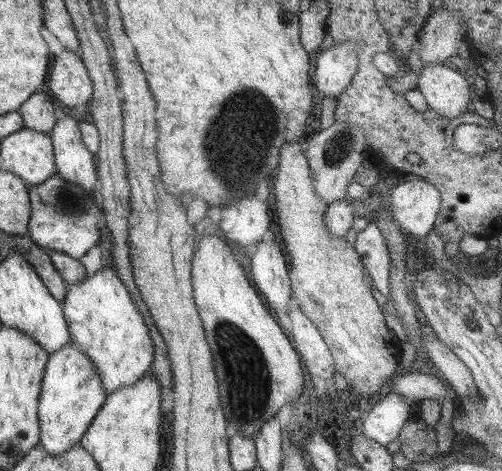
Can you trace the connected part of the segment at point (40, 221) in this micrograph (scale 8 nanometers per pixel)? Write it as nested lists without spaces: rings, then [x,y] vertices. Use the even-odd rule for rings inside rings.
[[[58,172],[41,184],[29,186],[31,216],[27,228],[31,241],[49,251],[49,257],[67,284],[78,284],[87,277],[80,259],[100,242],[98,221],[104,217],[102,206],[96,206],[97,194],[62,178]]]

